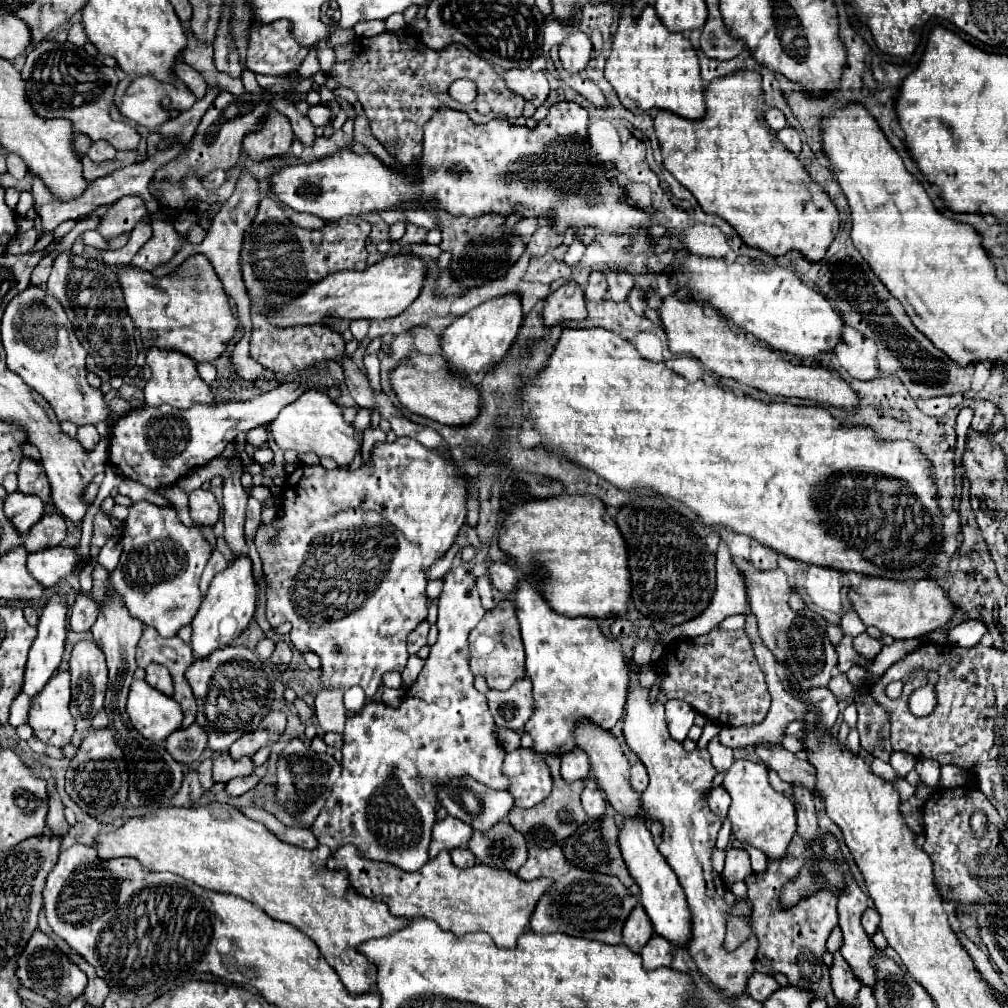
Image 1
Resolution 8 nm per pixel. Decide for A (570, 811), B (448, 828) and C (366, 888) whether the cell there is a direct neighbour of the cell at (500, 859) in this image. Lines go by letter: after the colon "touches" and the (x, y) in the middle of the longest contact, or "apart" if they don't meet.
A: touches (518, 831)
B: touches (470, 839)
C: touches (497, 867)

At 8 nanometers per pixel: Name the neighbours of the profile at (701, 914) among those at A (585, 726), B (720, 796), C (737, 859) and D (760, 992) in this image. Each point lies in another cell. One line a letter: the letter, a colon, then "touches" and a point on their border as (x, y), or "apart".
A: touches (641, 806)
B: touches (710, 807)
C: touches (723, 881)
D: touches (747, 979)

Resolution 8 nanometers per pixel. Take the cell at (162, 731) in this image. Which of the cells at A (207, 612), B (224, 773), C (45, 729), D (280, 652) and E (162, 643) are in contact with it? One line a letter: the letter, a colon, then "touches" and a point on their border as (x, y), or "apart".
A: apart
B: apart
C: apart
D: apart
E: touches (180, 707)

